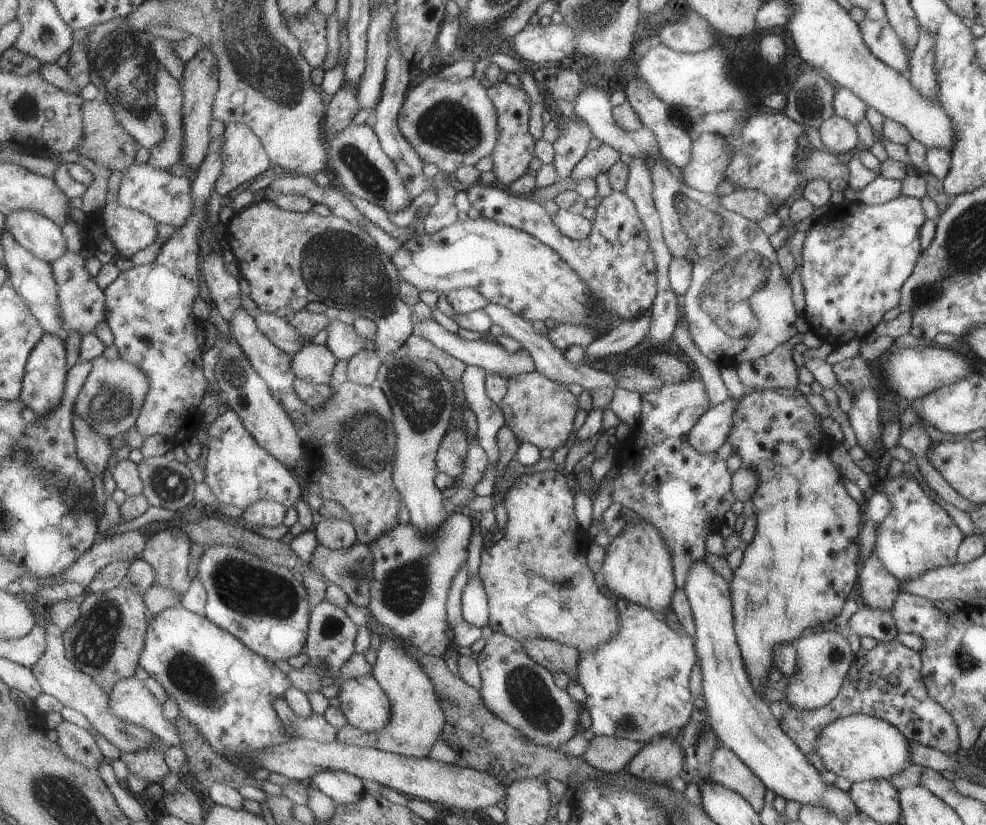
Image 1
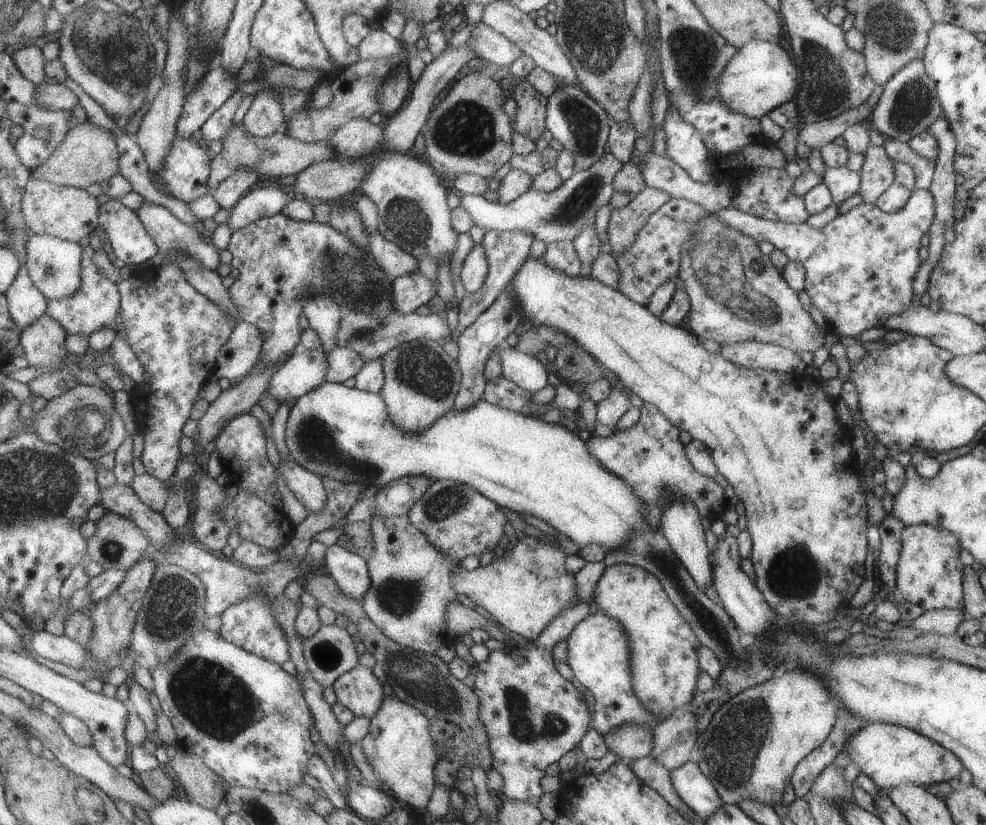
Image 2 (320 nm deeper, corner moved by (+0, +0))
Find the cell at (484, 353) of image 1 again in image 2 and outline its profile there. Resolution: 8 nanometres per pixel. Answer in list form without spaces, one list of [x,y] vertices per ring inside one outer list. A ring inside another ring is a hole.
[[[515,348],[502,351],[502,375],[533,394],[547,384],[545,367],[535,357],[527,356]]]

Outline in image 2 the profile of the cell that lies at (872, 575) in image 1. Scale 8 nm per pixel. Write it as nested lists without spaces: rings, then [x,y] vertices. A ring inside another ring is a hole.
[[[891,514],[886,515],[877,526],[880,550],[876,565],[883,584],[891,592],[895,592],[896,588],[896,565],[902,547],[900,536],[903,527],[904,524]]]

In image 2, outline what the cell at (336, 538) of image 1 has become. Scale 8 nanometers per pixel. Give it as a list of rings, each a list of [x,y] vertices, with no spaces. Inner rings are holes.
[[[339,544],[327,547],[325,553],[326,555],[322,559],[324,570],[337,581],[341,590],[349,598],[354,598],[363,603],[365,595],[370,592],[373,586],[368,560],[365,560],[365,558],[357,553],[351,552],[349,549],[343,548]]]

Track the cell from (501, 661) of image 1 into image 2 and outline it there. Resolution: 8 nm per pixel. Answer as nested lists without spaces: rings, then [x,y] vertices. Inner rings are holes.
[[[578,601],[569,605],[561,609],[560,614],[549,622],[534,641],[529,642],[529,648],[505,646],[492,652],[485,662],[478,664],[474,689],[480,700],[480,719],[484,722],[490,738],[494,758],[492,766],[503,781],[502,799],[536,805],[539,796],[544,793],[539,786],[539,779],[544,775],[545,768],[557,762],[567,751],[573,751],[583,738],[583,734],[591,727],[591,719],[583,697],[570,681],[557,673],[553,667],[555,660],[552,657],[553,646],[560,640],[566,640],[575,625],[588,615],[587,611],[588,605],[584,602]]]

